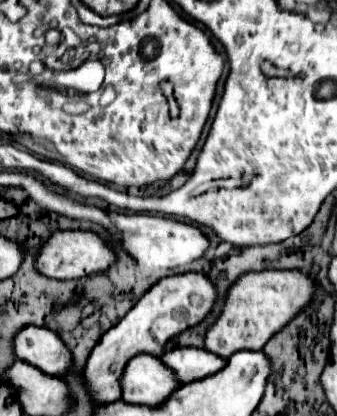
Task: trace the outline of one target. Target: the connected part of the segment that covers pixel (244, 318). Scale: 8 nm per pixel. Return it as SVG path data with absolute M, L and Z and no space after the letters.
M248 271L228 289L220 317L204 335L204 349L228 359L242 349L260 351L314 295L312 279L302 271Z

